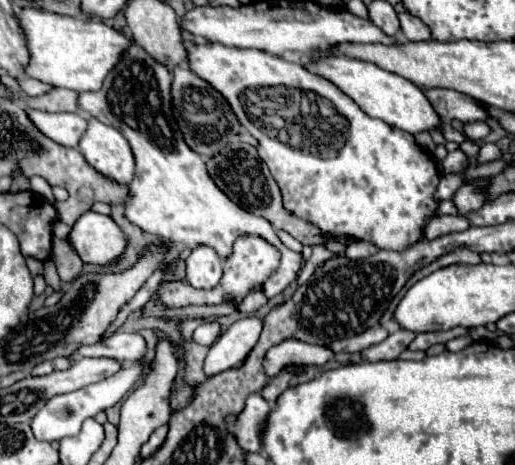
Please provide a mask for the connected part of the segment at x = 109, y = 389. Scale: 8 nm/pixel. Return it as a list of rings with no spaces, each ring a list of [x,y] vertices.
[[[131,362],[127,364],[121,372],[113,374],[107,380],[101,380],[97,384],[89,384],[81,390],[75,390],[71,394],[61,394],[51,398],[39,412],[37,416],[31,420],[31,428],[37,440],[47,440],[47,442],[55,442],[61,440],[65,436],[75,436],[81,430],[81,424],[85,418],[93,418],[99,412],[105,412],[107,408],[115,406],[117,402],[123,400],[123,396],[133,388],[133,384],[143,376],[143,362]]]

